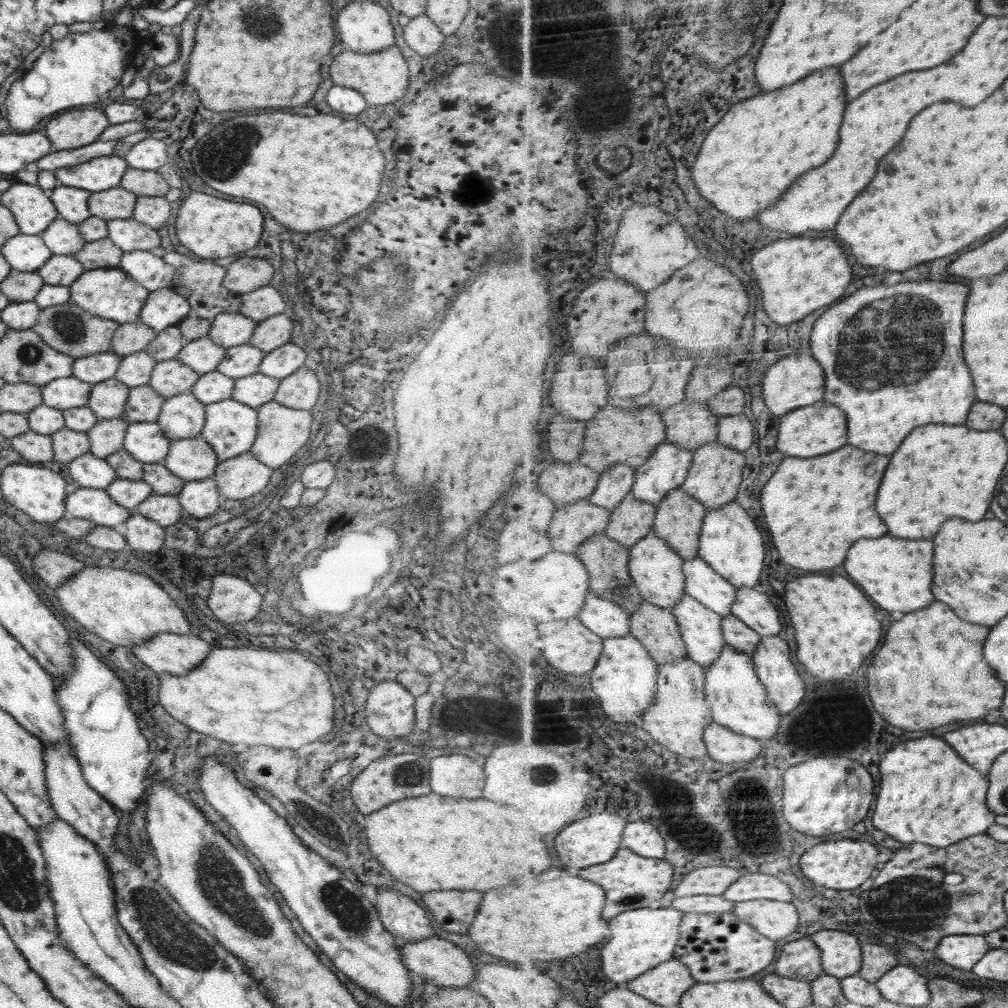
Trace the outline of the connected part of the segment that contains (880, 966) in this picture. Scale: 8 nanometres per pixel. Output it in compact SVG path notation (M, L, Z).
M868 943L863 946L863 953L864 966L859 974L873 983L877 983L900 964L898 956L881 945Z

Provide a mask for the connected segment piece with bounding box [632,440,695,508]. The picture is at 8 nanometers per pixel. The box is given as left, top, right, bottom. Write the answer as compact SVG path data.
M668 440L656 449L652 458L637 471L633 495L640 500L659 504L669 492L684 486L694 466L695 452Z

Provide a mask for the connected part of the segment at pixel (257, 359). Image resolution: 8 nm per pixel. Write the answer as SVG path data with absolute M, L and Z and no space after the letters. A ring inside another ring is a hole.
M249 344L232 346L232 348L225 348L225 350L226 355L224 355L222 362L218 364L217 372L233 379L259 373L259 367L265 355L262 350Z

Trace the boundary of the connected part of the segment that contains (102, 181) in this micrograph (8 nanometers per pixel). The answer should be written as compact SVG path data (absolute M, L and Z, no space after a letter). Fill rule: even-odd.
M118 156L92 158L90 164L78 164L53 171L59 184L89 190L91 193L120 187L120 181L128 168L128 163Z

